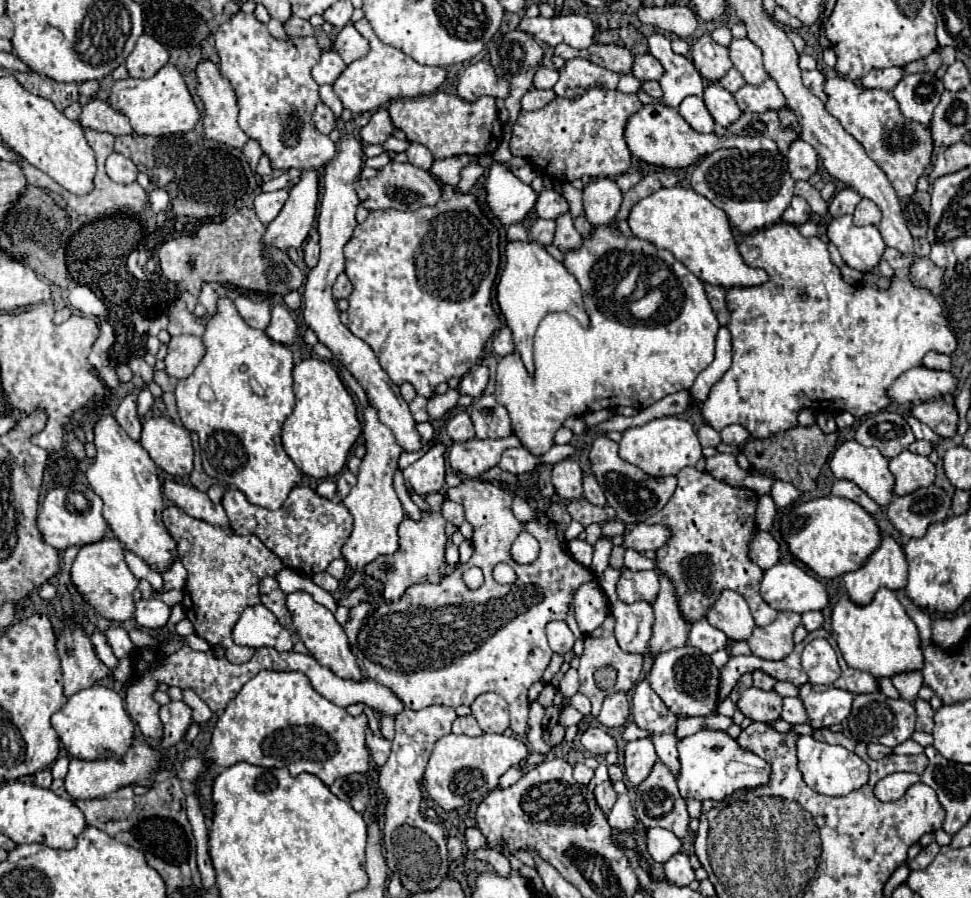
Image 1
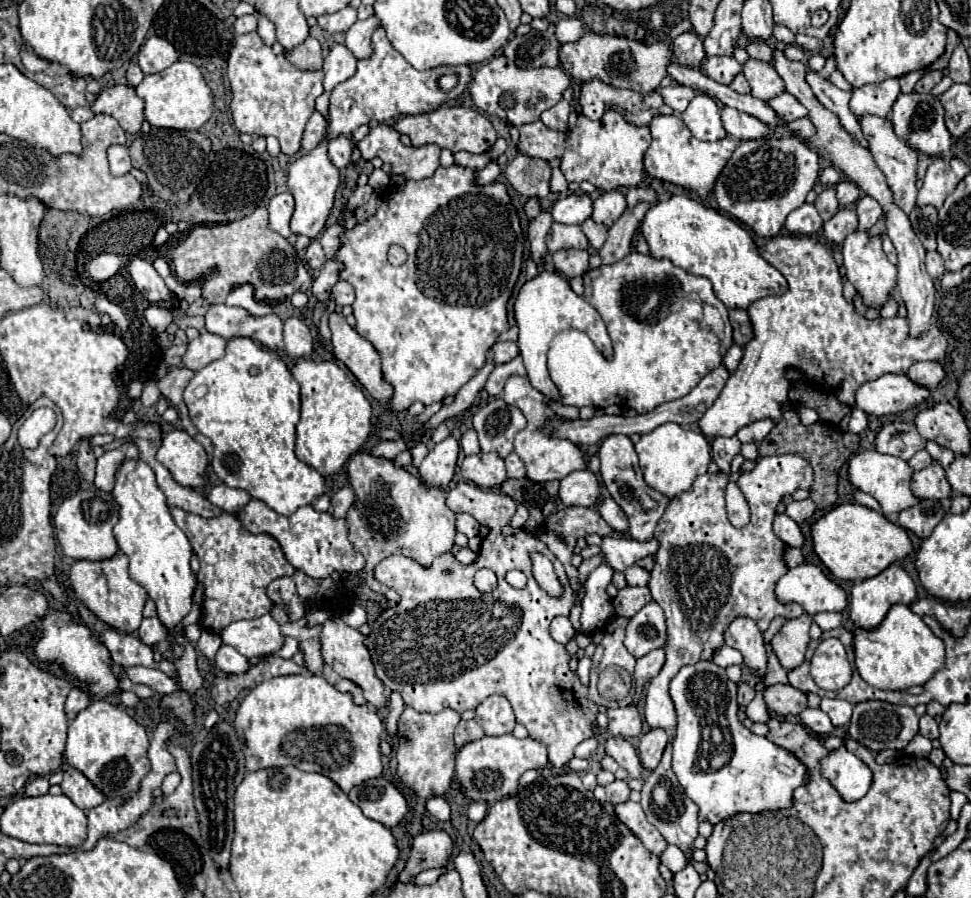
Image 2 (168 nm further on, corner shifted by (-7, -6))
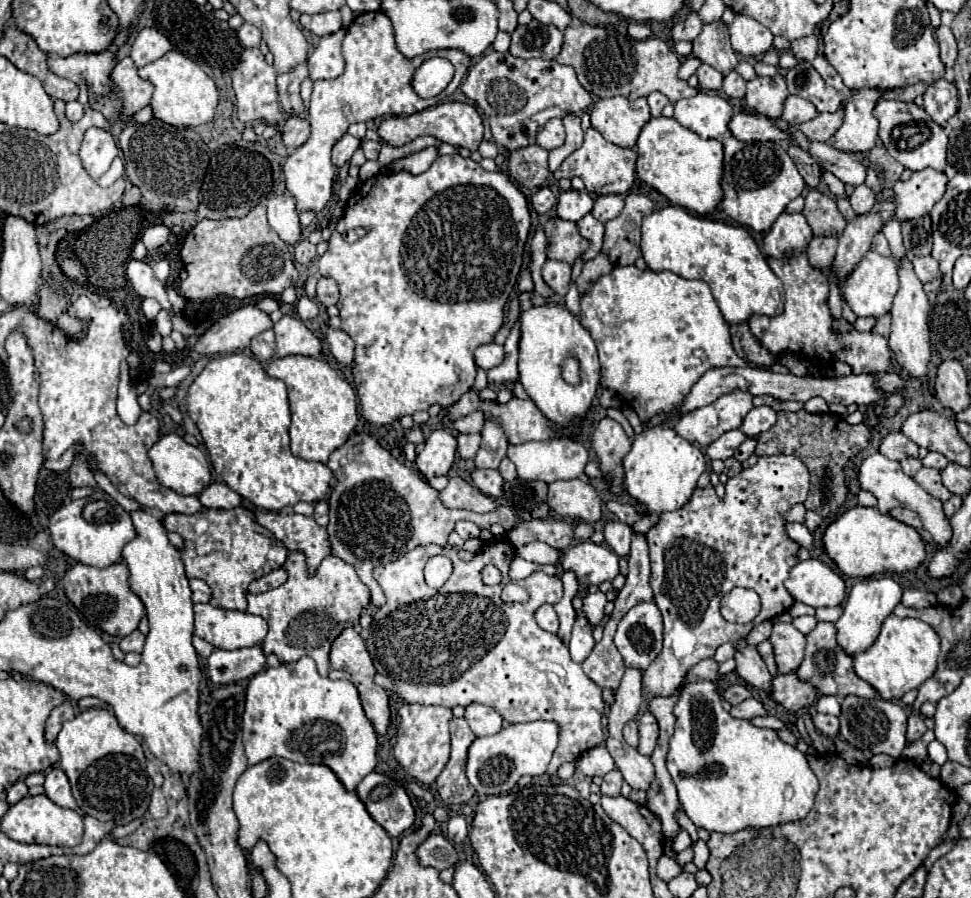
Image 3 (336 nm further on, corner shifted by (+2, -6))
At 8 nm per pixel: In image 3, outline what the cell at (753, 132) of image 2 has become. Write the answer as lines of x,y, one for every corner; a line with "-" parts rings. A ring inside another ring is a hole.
736,113
730,131
740,141
790,141
790,131
780,129
774,119
756,113

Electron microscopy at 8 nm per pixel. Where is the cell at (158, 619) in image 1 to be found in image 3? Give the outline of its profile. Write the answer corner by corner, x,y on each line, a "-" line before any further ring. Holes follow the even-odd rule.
134,631
134,633
130,633
128,637
122,637
122,639
120,639
120,649
122,649
124,653
128,653
128,651
140,653
142,647
144,647
144,635
142,635
140,631

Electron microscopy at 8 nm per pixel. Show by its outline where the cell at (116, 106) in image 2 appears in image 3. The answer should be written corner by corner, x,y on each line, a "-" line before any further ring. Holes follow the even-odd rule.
130,57
118,61
118,65
112,71
112,81
124,97
124,111
122,111
124,121
150,103
154,87
150,81
138,75
138,67

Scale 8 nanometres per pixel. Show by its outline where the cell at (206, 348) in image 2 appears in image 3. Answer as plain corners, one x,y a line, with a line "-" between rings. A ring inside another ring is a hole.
254,303
244,305
226,317
220,317
202,337
198,337
196,351
200,355
236,353
250,345
250,339
258,333
272,329
268,313
258,309

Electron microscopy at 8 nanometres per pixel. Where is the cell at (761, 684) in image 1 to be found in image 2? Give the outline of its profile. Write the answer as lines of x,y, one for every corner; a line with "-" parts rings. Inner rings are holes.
773,653
769,655
769,663
767,663
767,671
763,675
763,683
767,687
777,685
777,683
787,683
787,671
779,665
779,661
777,661
777,657

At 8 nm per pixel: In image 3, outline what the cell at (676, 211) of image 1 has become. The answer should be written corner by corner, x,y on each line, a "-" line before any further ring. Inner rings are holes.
670,205
644,219
642,255
652,271
672,271
684,279
706,281
728,325
748,323
754,315
776,317
784,311
782,281
772,273
746,227
696,217
684,207

